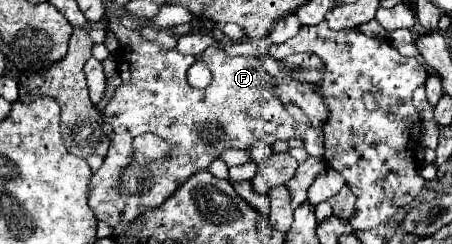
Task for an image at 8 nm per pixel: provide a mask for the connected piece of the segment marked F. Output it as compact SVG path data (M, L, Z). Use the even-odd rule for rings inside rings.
M117 16L109 18L109 28L121 44L119 76L123 78L123 84L115 90L113 100L103 110L107 124L113 126L113 144L101 168L91 178L89 206L95 210L97 220L107 222L113 228L137 220L147 208L161 206L191 174L207 170L207 166L219 158L221 150L249 150L259 138L265 138L267 142L301 138L309 156L323 158L323 130L295 122L285 112L281 100L265 86L269 76L257 56L227 56L217 44L209 46L199 56L185 56L145 40L137 30L125 28ZM193 62L203 62L211 72L213 80L203 90L193 88L187 82L187 70ZM251 102L260 103L259 107L264 111L261 118L255 118L255 110L249 107ZM141 134L161 136L171 144L171 156L165 162L167 170L153 176L153 186L147 194L125 196L121 176L133 152L133 138Z

